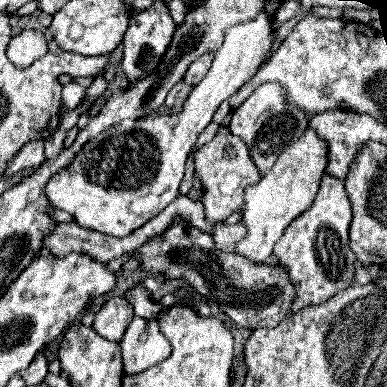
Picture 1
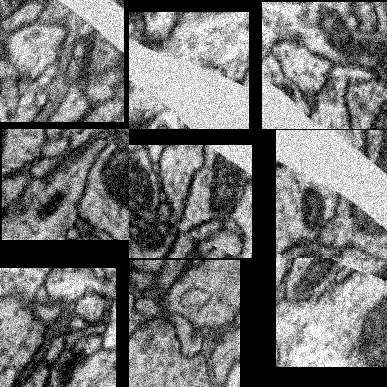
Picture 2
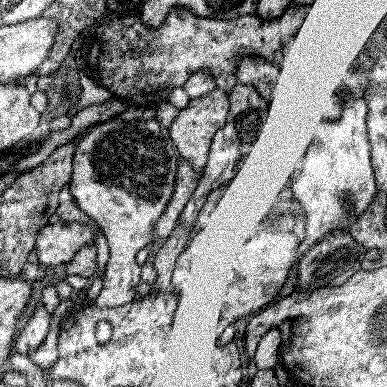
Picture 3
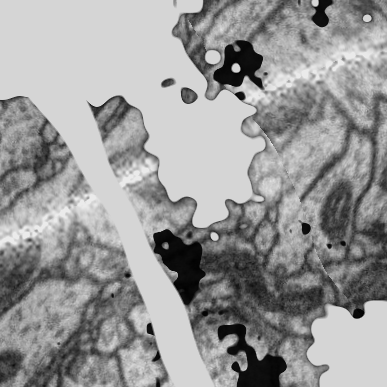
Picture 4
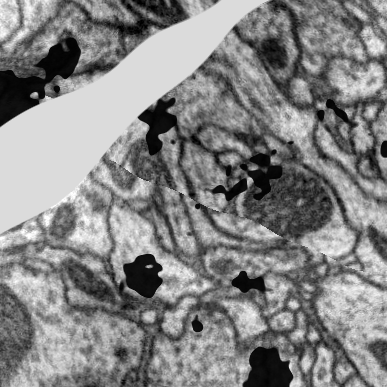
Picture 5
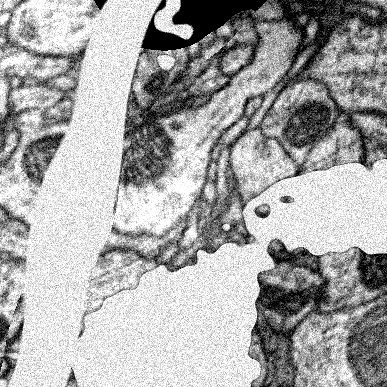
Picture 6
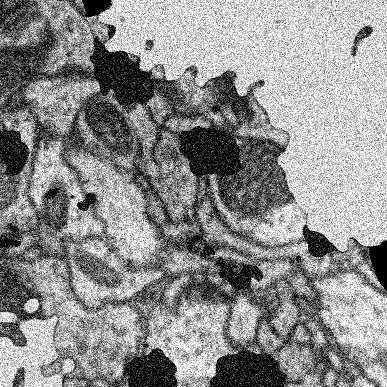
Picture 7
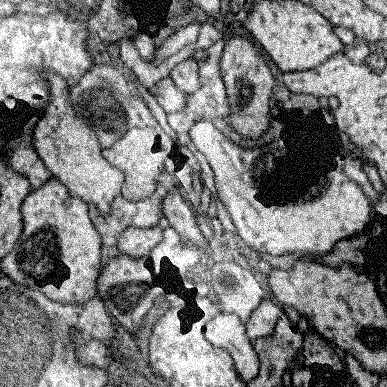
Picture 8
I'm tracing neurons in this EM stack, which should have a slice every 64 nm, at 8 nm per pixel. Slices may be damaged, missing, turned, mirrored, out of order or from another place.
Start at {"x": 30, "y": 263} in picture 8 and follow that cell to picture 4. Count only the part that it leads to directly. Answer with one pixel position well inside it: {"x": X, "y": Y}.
{"x": 326, "y": 213}

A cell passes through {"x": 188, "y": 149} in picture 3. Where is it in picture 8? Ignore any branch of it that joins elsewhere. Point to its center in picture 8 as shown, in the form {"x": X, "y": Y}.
{"x": 140, "y": 154}

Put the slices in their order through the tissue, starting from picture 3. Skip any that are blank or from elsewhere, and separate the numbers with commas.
3, 2, 5, 7, 4, 1, 6, 8

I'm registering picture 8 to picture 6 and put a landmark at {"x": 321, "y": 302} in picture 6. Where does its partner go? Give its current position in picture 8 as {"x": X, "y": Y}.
{"x": 90, "y": 289}

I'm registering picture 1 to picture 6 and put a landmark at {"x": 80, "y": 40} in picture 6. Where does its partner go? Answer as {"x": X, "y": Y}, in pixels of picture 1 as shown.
{"x": 118, "y": 37}

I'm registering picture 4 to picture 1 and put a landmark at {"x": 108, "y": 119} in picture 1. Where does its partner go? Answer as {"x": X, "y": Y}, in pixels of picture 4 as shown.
{"x": 127, "y": 135}

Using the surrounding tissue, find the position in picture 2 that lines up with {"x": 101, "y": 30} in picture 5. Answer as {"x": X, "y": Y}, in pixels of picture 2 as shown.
{"x": 299, "y": 8}

